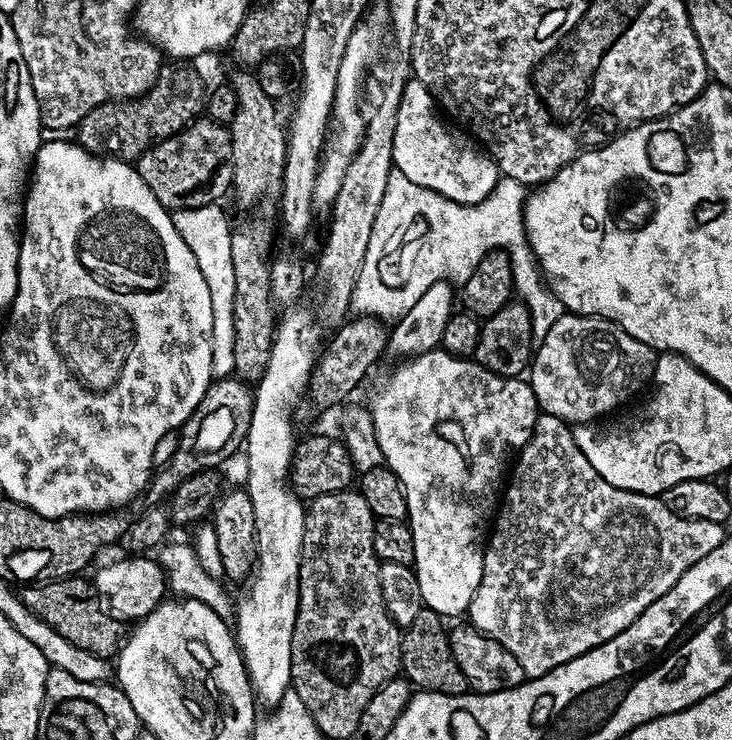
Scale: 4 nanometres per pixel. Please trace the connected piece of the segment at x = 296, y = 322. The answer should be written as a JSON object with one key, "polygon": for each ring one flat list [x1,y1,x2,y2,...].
{"polygon":[[300,307,285,311,275,329,266,374,254,388,252,417,246,441,246,491,250,502,254,502,256,563,246,584,248,589,234,608,234,635,236,643,240,645,240,655,244,658,253,693,261,705,269,706,279,705,292,682,290,642,300,597,300,551,304,541,306,504,288,483,292,449,298,443,298,436,292,433,292,411,300,399,305,399,322,348,320,332,311,314]]}

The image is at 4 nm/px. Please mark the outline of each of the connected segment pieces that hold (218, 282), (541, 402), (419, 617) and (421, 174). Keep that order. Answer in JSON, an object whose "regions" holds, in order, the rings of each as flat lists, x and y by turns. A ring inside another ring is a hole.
{"regions":[[[219,203,207,204,201,208,177,208,172,212,172,221,182,234,182,242,190,246,202,278,210,290,210,310,214,314,212,331,212,374,216,378,228,378,235,373,234,366,234,262,230,262,230,238,233,227]],[[565,314,550,326,550,334,535,349,530,365,530,383,539,411,546,416,557,416,569,425,591,424,615,413,631,396,649,387,657,353,650,346,638,342,617,324,611,324,600,316]],[[425,607,418,610,414,622,403,629,400,637,400,667,406,679,417,689,447,696,463,696,469,691,466,674,462,674,462,670,458,670,458,662,454,662,448,637,449,629,444,628,444,624,445,617,434,610]],[[408,79,404,83,394,122,392,162,395,171,410,178,410,182,426,190,434,190,459,204,482,202,482,198,486,198,490,190,494,190,498,179,497,166,487,151,481,150,471,139,468,141,455,136,444,125,443,119,445,117,438,111,436,99,432,97,430,90,426,90,420,80]]]}

